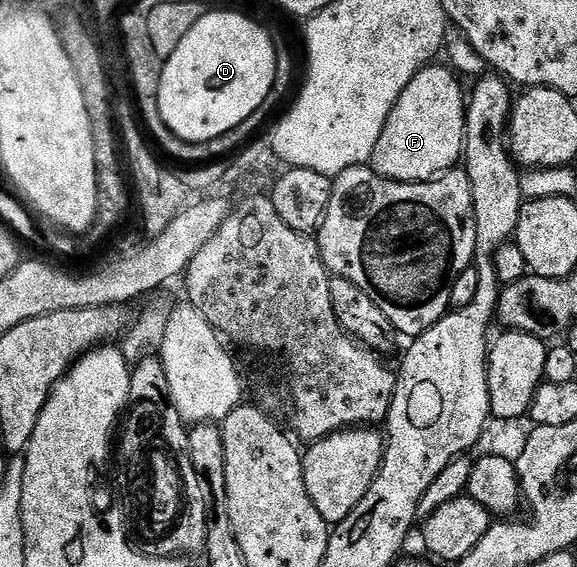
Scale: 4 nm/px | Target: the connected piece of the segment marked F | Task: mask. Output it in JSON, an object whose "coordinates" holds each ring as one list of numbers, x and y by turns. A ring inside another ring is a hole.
{"coordinates":[[429,63,398,95,394,111,382,127,378,147,374,147,370,167,387,181,434,181,442,173,457,168,464,151,466,89,441,63]]}

